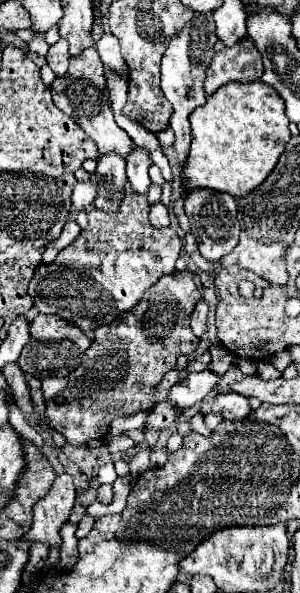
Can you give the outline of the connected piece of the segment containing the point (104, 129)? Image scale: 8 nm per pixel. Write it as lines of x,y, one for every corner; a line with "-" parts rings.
94,47
86,49
80,57
70,57
68,73
64,77
56,77
54,83
50,85
50,89
52,89
54,105
62,113
66,113
70,119
74,119
86,131
88,137
92,137
92,141
98,145
102,155
110,153
110,151
118,151
122,155
128,155
132,151
132,147
134,147
132,139
114,121
102,61
100,61

